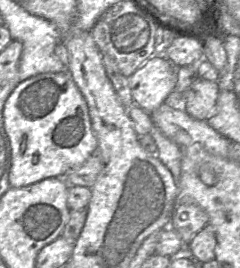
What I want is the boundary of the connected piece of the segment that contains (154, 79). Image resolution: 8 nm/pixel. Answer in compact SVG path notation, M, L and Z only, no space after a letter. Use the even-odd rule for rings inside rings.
M164 55L150 57L129 78L136 105L148 113L161 106L177 83L177 67Z

